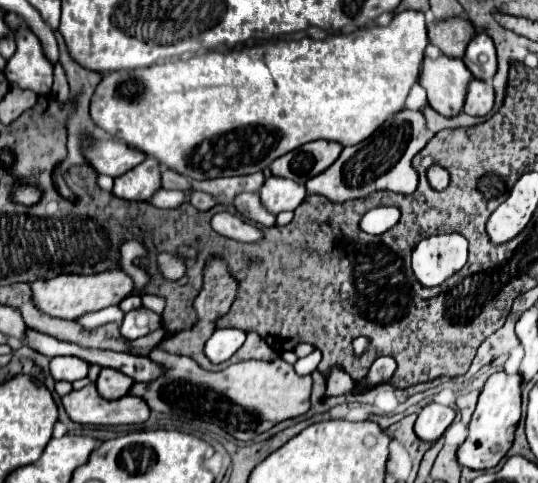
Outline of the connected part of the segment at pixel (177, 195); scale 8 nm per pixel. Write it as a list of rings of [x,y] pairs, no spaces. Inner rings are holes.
[[[158,190],[158,194],[154,194],[154,198],[150,198],[150,204],[154,204],[156,208],[176,208],[184,202],[184,194],[180,190]]]

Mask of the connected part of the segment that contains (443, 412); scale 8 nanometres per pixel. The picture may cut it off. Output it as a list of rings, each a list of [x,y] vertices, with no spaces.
[[[428,404],[422,408],[422,412],[418,414],[416,418],[416,424],[414,424],[414,432],[418,438],[422,440],[428,440],[428,442],[434,442],[438,440],[444,430],[452,424],[456,412],[448,406],[442,406],[442,404]]]

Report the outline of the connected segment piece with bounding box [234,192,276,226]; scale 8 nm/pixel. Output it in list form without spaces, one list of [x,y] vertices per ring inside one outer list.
[[[242,192],[238,194],[238,198],[234,200],[234,206],[236,210],[240,212],[242,218],[248,218],[260,226],[274,226],[274,214],[270,214],[262,204],[260,204],[260,198],[258,194],[254,192]]]

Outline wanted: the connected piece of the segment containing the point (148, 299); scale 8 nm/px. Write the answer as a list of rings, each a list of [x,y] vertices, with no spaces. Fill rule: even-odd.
[[[142,294],[142,304],[144,304],[148,310],[154,310],[154,312],[158,312],[158,314],[162,314],[162,310],[164,310],[164,300],[158,298],[158,296]]]

